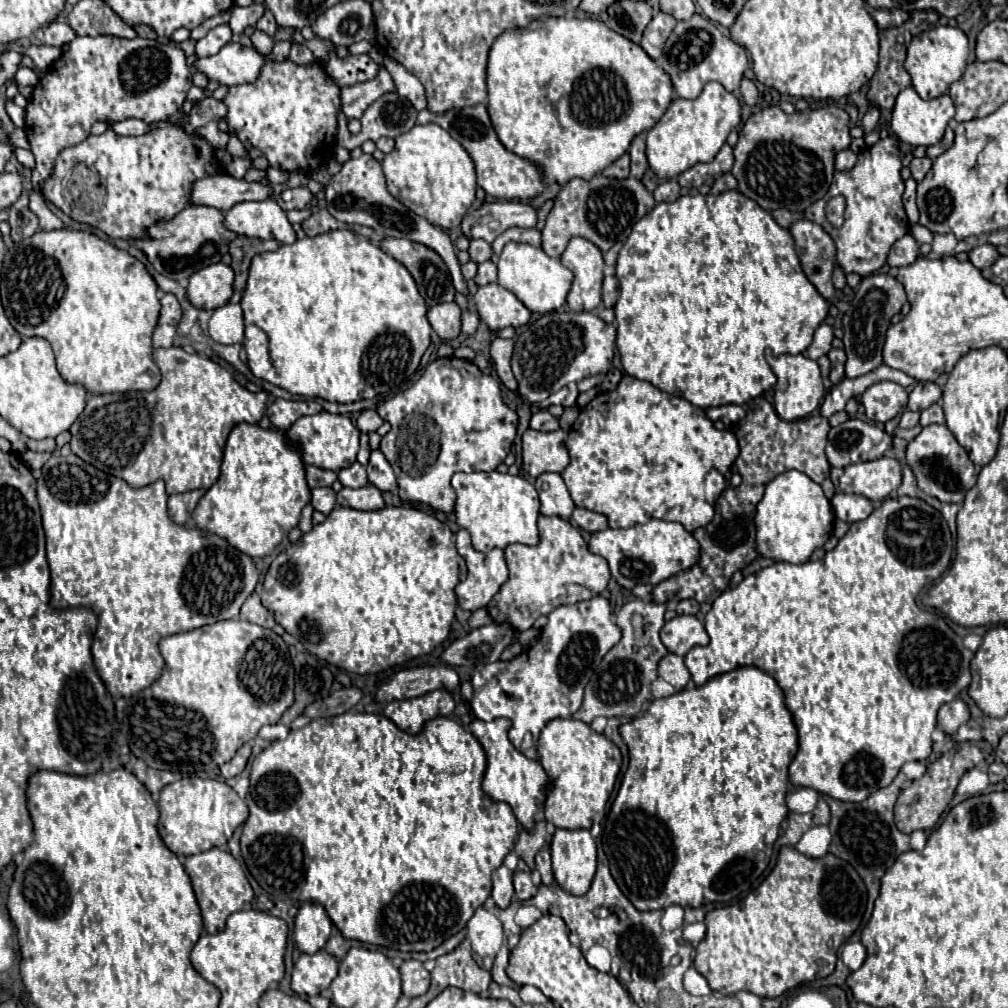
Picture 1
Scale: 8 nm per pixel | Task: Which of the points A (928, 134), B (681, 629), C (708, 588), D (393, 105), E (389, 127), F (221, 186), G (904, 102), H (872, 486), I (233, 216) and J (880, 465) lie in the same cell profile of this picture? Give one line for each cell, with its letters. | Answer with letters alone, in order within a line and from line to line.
A G
B
C
D E
F
H J
I

